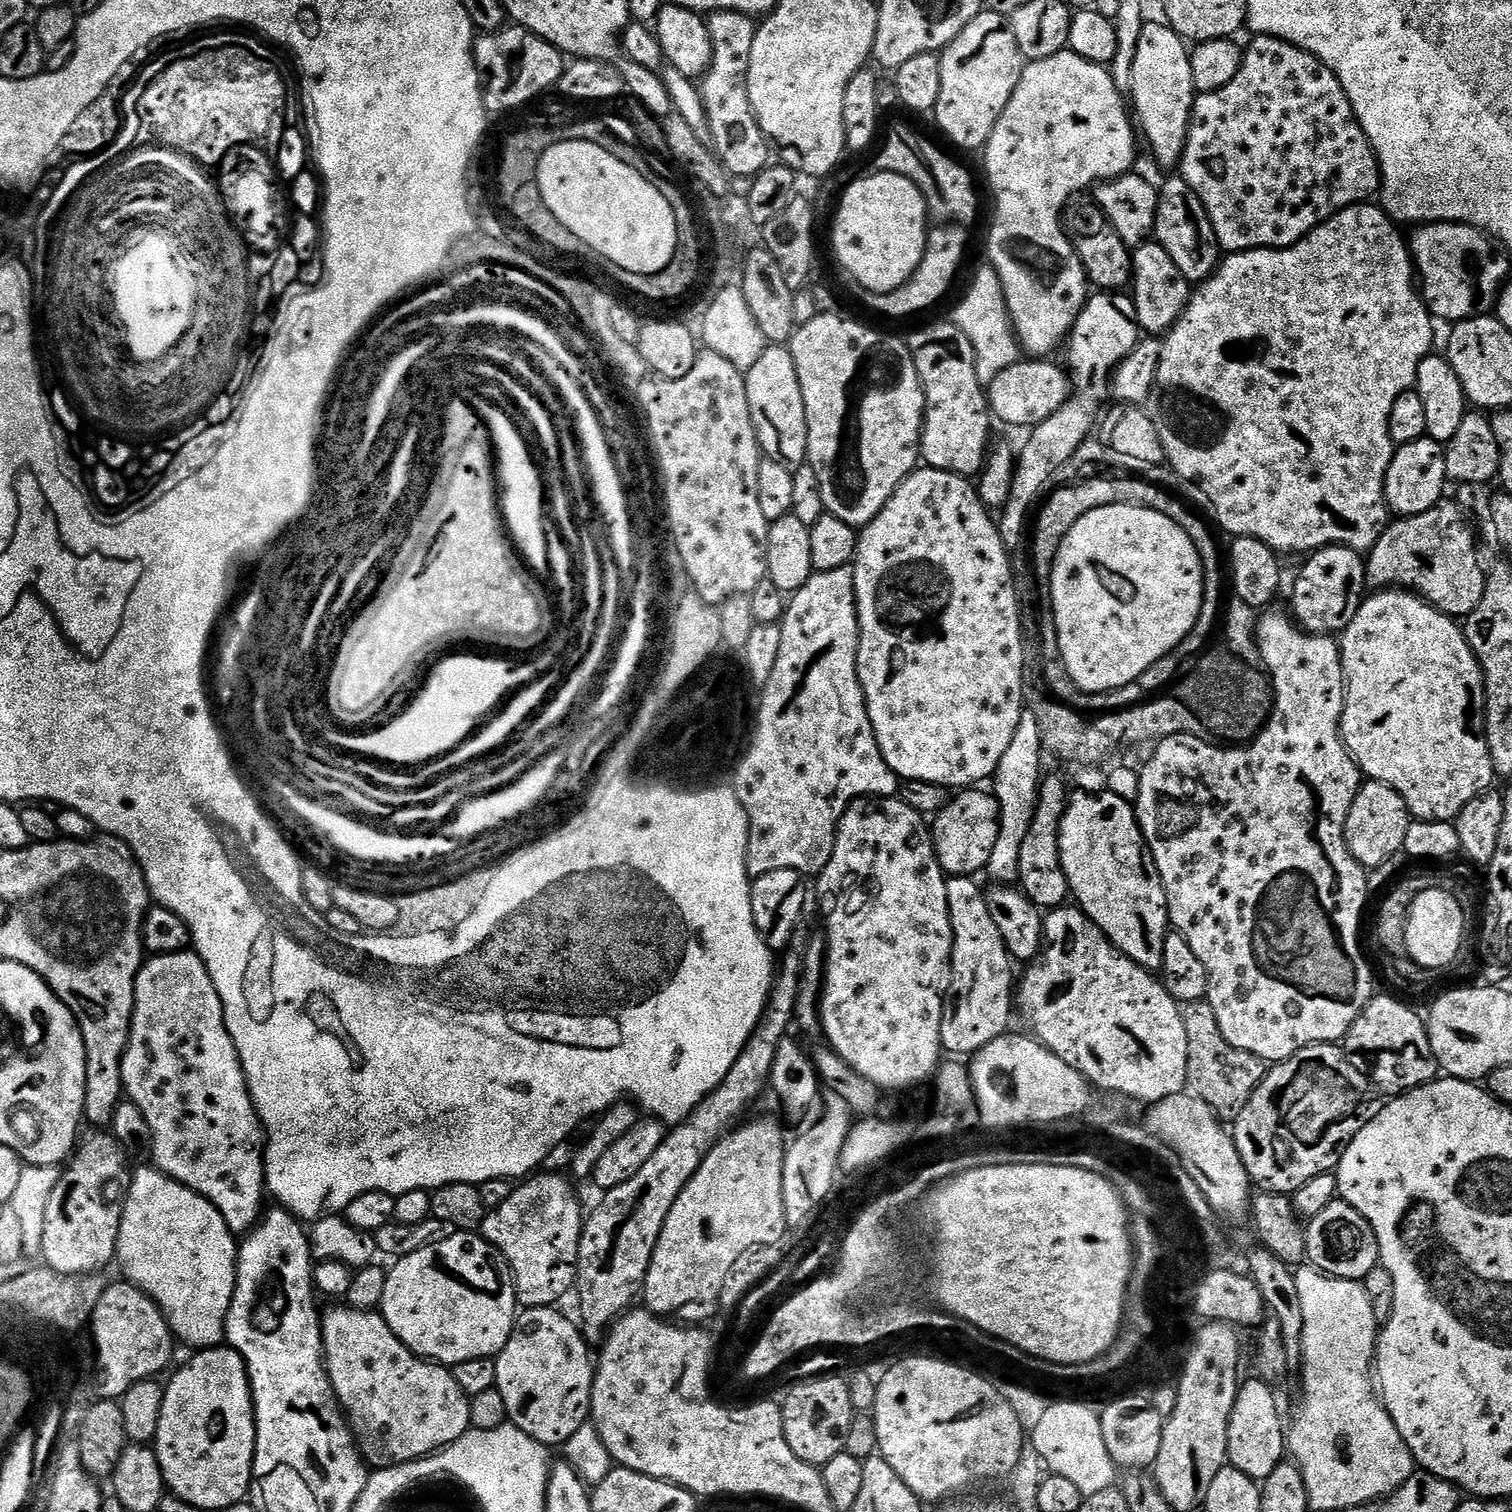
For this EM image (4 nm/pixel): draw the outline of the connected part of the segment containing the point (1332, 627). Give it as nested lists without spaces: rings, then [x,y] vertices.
[[[1344,545],[1317,549],[1302,568],[1292,590],[1291,613],[1304,630],[1313,635],[1342,632],[1353,620],[1366,592],[1365,559]]]

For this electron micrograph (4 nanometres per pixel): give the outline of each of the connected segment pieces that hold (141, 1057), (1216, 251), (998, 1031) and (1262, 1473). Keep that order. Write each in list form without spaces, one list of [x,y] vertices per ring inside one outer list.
[[[185,950],[166,954],[165,956],[153,955],[145,959],[140,966],[140,973],[136,975],[136,1005],[132,1015],[132,1029],[128,1035],[128,1045],[122,1060],[122,1082],[124,1083],[123,1095],[146,1114],[146,1122],[150,1122],[150,1149],[152,1148],[151,1163],[158,1171],[164,1172],[170,1179],[176,1180],[186,1186],[191,1192],[197,1192],[201,1201],[207,1202],[216,1209],[225,1228],[233,1234],[247,1234],[260,1223],[262,1209],[266,1200],[266,1181],[264,1178],[264,1145],[266,1133],[264,1125],[260,1123],[260,1116],[248,1093],[248,1080],[244,1076],[244,1067],[240,1061],[238,1050],[234,1046],[234,1038],[230,1038],[230,1030],[226,1026],[222,998],[218,998],[218,990],[214,990],[214,982],[210,978],[210,970],[197,956],[195,951]]]
[[[1172,174],[1168,181],[1158,188],[1158,204],[1156,210],[1156,231],[1154,240],[1160,244],[1171,261],[1178,266],[1186,279],[1199,282],[1208,279],[1216,270],[1222,252],[1216,242],[1216,235],[1212,229],[1210,218],[1194,190],[1179,174]]]
[[[953,876],[946,886],[946,902],[952,927],[952,979],[948,982],[948,990],[944,1001],[942,1026],[940,1027],[940,1047],[945,1053],[953,1052],[953,1057],[964,1058],[980,1051],[987,1043],[993,1042],[1000,1035],[1007,1033],[1008,1023],[1014,1016],[1014,961],[1008,954],[1008,948],[1002,942],[1002,934],[998,926],[994,926],[994,918],[990,918],[990,910],[986,906],[986,892],[976,885],[971,876]]]
[[[1259,1378],[1245,1379],[1236,1389],[1234,1410],[1228,1415],[1226,1434],[1227,1463],[1242,1470],[1251,1480],[1262,1482],[1270,1478],[1279,1464],[1286,1460],[1286,1420],[1280,1417],[1273,1385]]]

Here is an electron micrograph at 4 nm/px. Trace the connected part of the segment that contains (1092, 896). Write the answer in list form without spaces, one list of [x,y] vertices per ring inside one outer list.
[[[1101,790],[1101,792],[1073,791],[1068,797],[1068,805],[1064,807],[1064,813],[1062,814],[1060,833],[1058,834],[1058,850],[1060,851],[1060,865],[1068,879],[1068,891],[1071,899],[1075,901],[1080,911],[1085,912],[1099,926],[1102,934],[1122,955],[1129,956],[1138,966],[1149,970],[1159,970],[1162,966],[1162,946],[1164,945],[1164,939],[1167,938],[1170,931],[1168,907],[1166,906],[1166,890],[1162,886],[1162,878],[1154,866],[1152,855],[1148,853],[1148,846],[1144,843],[1144,835],[1141,834],[1140,824],[1136,821],[1135,807],[1129,801],[1118,798],[1118,794],[1107,790]]]

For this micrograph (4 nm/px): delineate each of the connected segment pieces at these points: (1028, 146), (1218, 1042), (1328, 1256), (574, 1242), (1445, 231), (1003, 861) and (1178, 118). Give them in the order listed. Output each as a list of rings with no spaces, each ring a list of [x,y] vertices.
[[[1065,50],[1063,52],[1059,52],[1058,54],[1054,54],[1050,58],[1042,58],[1041,60],[1034,60],[1028,63],[1025,63],[1024,73],[1022,74],[1022,78],[1018,82],[1018,86],[1014,90],[1014,94],[1010,98],[1010,102],[1006,106],[1006,110],[1002,110],[1002,118],[998,118],[998,122],[994,126],[994,130],[990,134],[990,138],[988,139],[986,147],[983,149],[982,155],[984,155],[984,168],[988,171],[988,184],[992,187],[992,196],[996,199],[996,209],[992,212],[992,225],[988,228],[988,260],[987,263],[992,267],[993,270],[998,274],[998,278],[1000,279],[1000,286],[1004,291],[1004,301],[1006,302],[1006,306],[1008,307],[1008,317],[1012,320],[1012,331],[1016,333],[1017,341],[1023,349],[1025,353],[1029,357],[1032,358],[1044,358],[1049,354],[1048,352],[1052,352],[1055,350],[1056,346],[1060,343],[1060,345],[1067,341],[1072,327],[1074,326],[1074,322],[1078,318],[1078,314],[1082,310],[1082,306],[1084,303],[1088,301],[1090,295],[1090,285],[1088,282],[1088,276],[1084,272],[1084,263],[1080,261],[1078,258],[1078,254],[1076,253],[1076,248],[1072,245],[1072,241],[1069,240],[1068,236],[1064,233],[1064,226],[1062,223],[1062,217],[1064,215],[1064,208],[1068,204],[1068,200],[1072,196],[1079,196],[1081,194],[1087,193],[1089,189],[1093,186],[1100,183],[1102,180],[1112,180],[1115,176],[1121,176],[1122,174],[1126,174],[1127,172],[1133,171],[1134,165],[1132,164],[1136,160],[1136,138],[1132,134],[1132,128],[1134,132],[1134,124],[1130,119],[1129,111],[1126,109],[1126,100],[1120,97],[1121,89],[1118,87],[1115,80],[1112,78],[1112,73],[1109,71],[1107,67],[1103,64],[1095,64],[1094,62],[1090,62],[1086,58],[1082,58],[1077,52],[1071,50]]]
[[[1205,999],[1185,1005],[1181,1012],[1187,1040],[1187,1089],[1206,1102],[1221,1121],[1234,1122],[1245,1101],[1263,1080],[1267,1072],[1265,1061],[1230,1046],[1222,1038],[1214,1010]]]
[[[1339,1198],[1332,1200],[1330,1206],[1326,1206],[1318,1215],[1307,1221],[1304,1237],[1308,1247],[1307,1263],[1325,1276],[1362,1282],[1366,1274],[1370,1274],[1370,1270],[1380,1264],[1378,1238],[1370,1222],[1366,1222],[1366,1218],[1362,1218],[1362,1214],[1354,1210],[1354,1206]]]
[[[560,1174],[529,1175],[513,1187],[510,1198],[506,1198],[502,1206],[491,1209],[484,1217],[482,1235],[504,1255],[506,1262],[512,1267],[512,1280],[516,1283],[516,1303],[521,1309],[559,1305],[559,1300],[567,1292],[571,1293],[576,1283],[576,1259],[586,1212],[585,1209],[580,1209],[580,1200],[572,1189],[573,1181],[563,1180],[562,1177],[564,1176]]]
[[[1425,222],[1415,229],[1410,236],[1410,251],[1415,271],[1424,279],[1422,299],[1429,313],[1437,321],[1471,320],[1474,314],[1484,314],[1495,305],[1500,289],[1504,287],[1508,276],[1507,255],[1498,251],[1497,245],[1484,232],[1479,232],[1469,224],[1446,224],[1443,222]]]
[[[1026,708],[1019,718],[1013,741],[1010,742],[1009,749],[1003,754],[1002,761],[992,777],[992,793],[999,804],[999,830],[985,873],[993,879],[993,883],[1010,884],[1019,879],[1022,842],[1029,833],[1039,800],[1041,758],[1044,758],[1041,731],[1038,730],[1036,717]]]
[[[1145,23],[1142,34],[1138,34],[1130,81],[1130,108],[1139,131],[1141,128],[1148,139],[1148,148],[1153,158],[1162,167],[1175,169],[1184,153],[1188,120],[1192,117],[1192,103],[1196,101],[1198,93],[1194,86],[1194,76],[1190,74],[1189,45],[1167,23],[1159,23]]]

